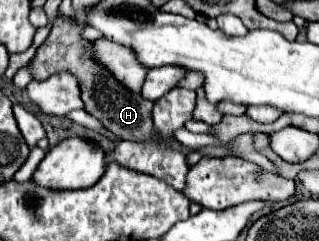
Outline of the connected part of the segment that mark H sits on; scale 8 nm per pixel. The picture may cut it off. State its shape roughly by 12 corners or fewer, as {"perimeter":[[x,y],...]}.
{"perimeter":[[57,17],[33,79],[69,71],[119,139],[153,139],[151,109],[89,57],[85,23]]}

